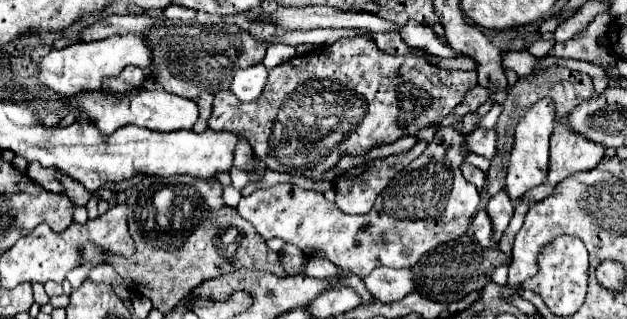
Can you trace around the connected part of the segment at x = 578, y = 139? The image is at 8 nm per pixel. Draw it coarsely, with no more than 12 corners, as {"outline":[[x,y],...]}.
{"outline":[[556,122],[550,176],[526,200],[544,200],[568,176],[592,170],[602,144]]}

